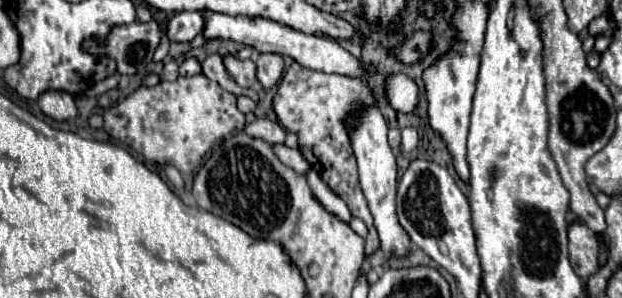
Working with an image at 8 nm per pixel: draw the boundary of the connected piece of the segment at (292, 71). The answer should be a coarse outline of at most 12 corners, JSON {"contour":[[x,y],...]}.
{"contour":[[285,72],[273,110],[379,248],[347,120],[377,100],[365,80]]}

